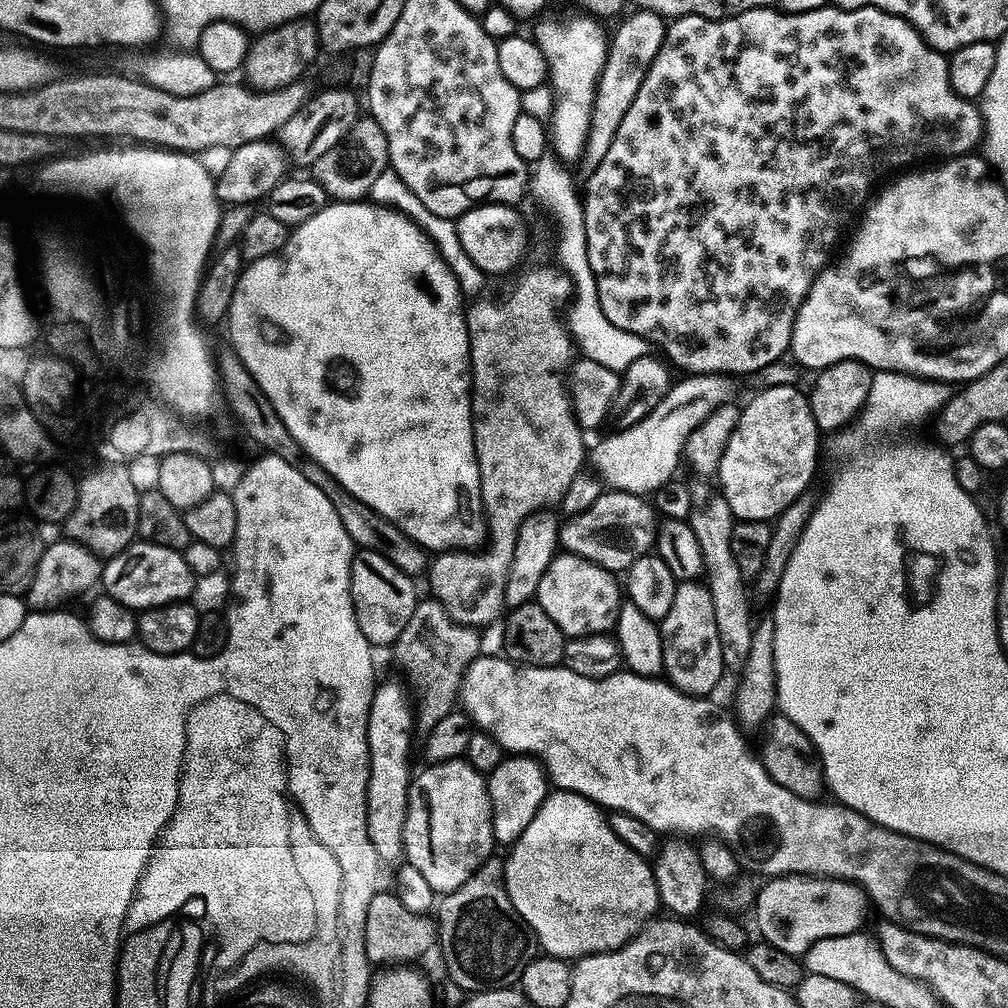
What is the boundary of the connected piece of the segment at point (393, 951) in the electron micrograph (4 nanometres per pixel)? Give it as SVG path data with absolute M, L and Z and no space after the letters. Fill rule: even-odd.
M377 890L366 906L366 958L373 966L408 966L419 961L438 940L438 928L431 915L422 915L406 910L397 893L390 890Z

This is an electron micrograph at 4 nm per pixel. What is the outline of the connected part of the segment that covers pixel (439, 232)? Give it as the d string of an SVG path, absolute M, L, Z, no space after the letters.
M391 170L378 174L378 179L374 182L370 193L370 200L371 203L401 212L428 236L433 246L436 247L436 251L446 262L446 266L450 266L450 274L454 274L461 293L465 297L472 298L483 293L480 291L484 288L486 274L478 266L474 266L470 254L466 254L466 250L462 250L462 238L458 238L456 220L447 220L438 214L430 214L430 210L426 210L426 206L422 206L422 202L418 202L418 194L414 194L414 190L410 190L410 186L406 186L406 182L402 182L402 178L398 178L398 174Z

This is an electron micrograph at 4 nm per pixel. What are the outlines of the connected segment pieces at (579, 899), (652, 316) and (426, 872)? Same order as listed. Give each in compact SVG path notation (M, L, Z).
M559 790L549 791L547 798L538 810L538 814L534 814L534 818L530 818L530 826L526 826L526 830L522 830L520 837L507 849L508 861L505 859L502 864L504 888L508 892L510 902L514 902L514 910L518 910L518 914L522 914L524 921L534 930L537 945L547 955L561 958L579 958L581 956L592 956L597 950L618 948L622 942L629 939L630 934L643 928L647 921L653 919L652 908L659 909L661 907L658 886L652 879L653 865L646 862L645 857L638 855L636 852L631 852L628 843L622 838L618 838L618 834L612 829L605 814L605 809L592 800L587 800L582 794L577 792L565 794Z
M825 6L818 10L810 10L802 14L777 10L775 7L751 8L737 16L728 16L725 20L711 20L701 16L677 16L667 25L664 41L634 98L630 102L630 110L626 110L626 118L622 118L622 126L618 126L618 134L614 134L614 142L610 142L610 150L606 150L606 158L587 177L588 185L583 185L584 202L584 225L586 226L586 250L590 258L590 270L594 270L594 278L598 286L598 302L602 302L602 314L614 322L621 330L630 334L638 334L649 345L661 348L659 351L677 369L685 368L688 374L699 374L701 372L723 372L725 374L737 374L736 372L760 372L768 368L780 355L787 353L792 347L792 331L796 315L800 309L800 303L806 298L808 288L817 275L829 267L828 255L832 247L840 240L844 227L857 219L858 213L869 203L873 195L872 183L876 180L876 171L881 168L884 172L895 173L897 170L907 169L916 160L924 160L927 156L940 156L936 158L951 158L962 156L973 151L972 148L981 143L984 135L984 122L980 119L980 109L973 101L962 98L950 86L950 74L948 73L948 56L943 52L936 51L920 37L920 32L913 24L908 24L902 18L894 14L884 12L881 8L837 8Z
M461 758L441 764L429 763L415 773L408 787L404 823L406 863L417 869L436 894L458 890L480 871L497 847L492 821L492 803L485 773L474 770Z

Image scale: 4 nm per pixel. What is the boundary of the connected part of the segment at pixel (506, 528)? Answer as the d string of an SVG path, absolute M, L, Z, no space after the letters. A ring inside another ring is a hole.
M540 264L526 269L501 300L473 299L464 313L472 359L472 433L486 517L486 543L479 550L441 552L429 563L426 573L431 595L460 624L488 624L505 611L504 591L520 524L528 516L558 503L571 490L580 467L586 464L585 433L576 419L569 385L564 385L564 371L574 364L574 339L560 311L565 311L573 296L572 279L562 267Z

